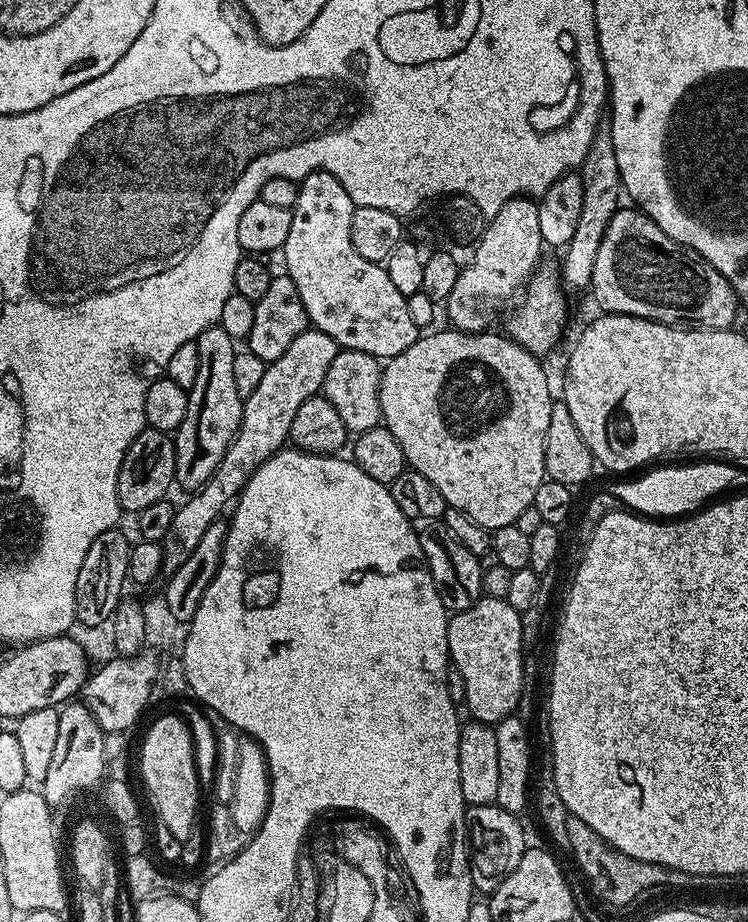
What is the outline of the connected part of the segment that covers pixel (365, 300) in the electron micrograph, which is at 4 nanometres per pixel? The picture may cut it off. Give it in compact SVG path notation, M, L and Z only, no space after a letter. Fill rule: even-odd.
M311 172L305 180L299 181L298 187L296 204L291 207L290 234L286 234L282 249L283 271L294 282L311 327L330 334L337 346L350 352L365 352L384 362L402 354L402 350L420 339L422 332L410 319L408 298L398 294L383 264L370 262L354 250L354 244L350 242L350 218L354 218L356 205L350 194L346 194L342 182L329 172Z

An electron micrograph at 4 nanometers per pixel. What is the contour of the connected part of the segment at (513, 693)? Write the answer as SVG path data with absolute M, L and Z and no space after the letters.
M484 596L470 610L455 613L448 621L448 655L465 682L464 704L473 721L494 726L502 718L513 715L524 692L524 647L520 612L508 605L504 598Z

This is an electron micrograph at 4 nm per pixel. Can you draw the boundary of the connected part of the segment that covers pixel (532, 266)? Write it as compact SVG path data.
M517 198L506 202L498 214L487 221L475 245L472 261L461 267L458 282L446 301L448 320L458 332L482 332L493 327L496 300L504 304L508 296L515 297L527 285L528 279L541 263L540 248L545 247L542 229L538 227L539 203L532 198Z

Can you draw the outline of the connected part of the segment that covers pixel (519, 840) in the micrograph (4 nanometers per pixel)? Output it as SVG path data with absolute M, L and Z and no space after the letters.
M473 804L464 813L468 867L472 870L472 887L477 893L495 892L503 880L518 866L526 851L524 828L519 824L517 813L508 812L499 804Z

